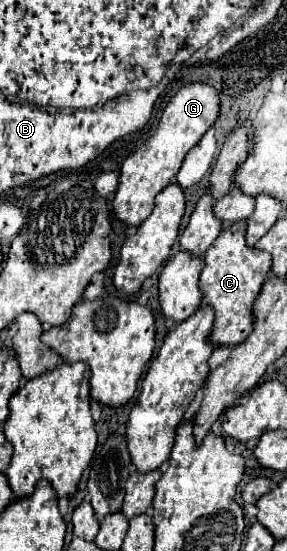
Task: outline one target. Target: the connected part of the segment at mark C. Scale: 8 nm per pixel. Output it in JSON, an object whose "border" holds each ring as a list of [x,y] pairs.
{"border":[[[245,219],[241,223],[231,223],[221,231],[215,243],[205,253],[205,267],[201,271],[199,289],[203,301],[215,309],[213,323],[213,343],[215,345],[237,345],[253,331],[253,303],[261,293],[261,287],[269,275],[271,259],[267,251],[249,247],[245,243]]]}

